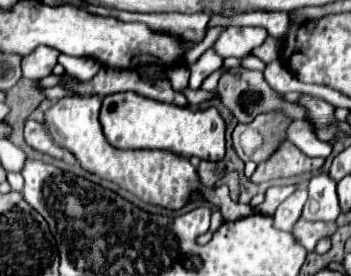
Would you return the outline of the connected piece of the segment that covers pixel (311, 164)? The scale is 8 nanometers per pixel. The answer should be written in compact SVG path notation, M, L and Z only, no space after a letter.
M282 141L278 145L278 151L274 151L274 157L266 159L266 163L258 163L254 175L250 177L252 183L262 183L270 179L280 179L280 177L294 177L310 171L318 171L324 165L324 159L308 157L296 145L290 141Z

